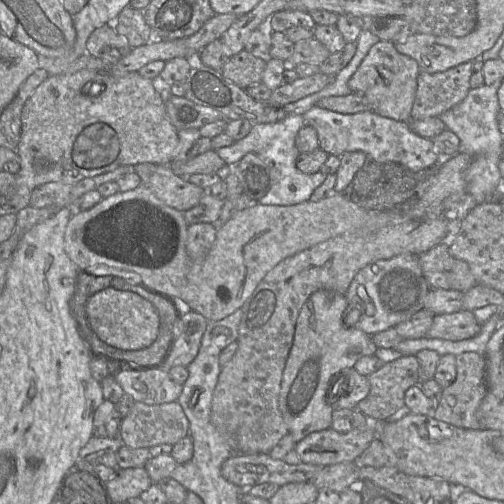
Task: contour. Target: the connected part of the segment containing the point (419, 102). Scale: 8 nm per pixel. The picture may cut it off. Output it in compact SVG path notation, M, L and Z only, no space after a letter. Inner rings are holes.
M465 62L444 72L420 71L412 107L412 120L439 117L461 103L470 91L473 62Z

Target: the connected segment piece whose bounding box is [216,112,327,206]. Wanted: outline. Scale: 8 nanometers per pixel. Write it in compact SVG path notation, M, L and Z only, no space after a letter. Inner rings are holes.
M289 113L280 122L260 123L252 127L246 137L231 146L221 147L216 152L227 165L236 165L247 153L252 152L266 164L269 169L271 187L268 193L258 202L263 205L289 206L310 200L313 191L326 179L327 175L318 171L304 174L296 167L300 154L296 147L296 135L306 125L304 117L299 113Z

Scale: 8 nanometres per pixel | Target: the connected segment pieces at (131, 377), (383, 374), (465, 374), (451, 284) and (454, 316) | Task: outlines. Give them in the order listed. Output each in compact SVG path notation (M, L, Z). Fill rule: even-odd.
M132 368L122 371L115 380L134 401L157 405L178 401L183 385L174 382L168 369L141 370Z
M402 355L398 359L384 363L381 368L368 376L369 394L359 402L359 409L372 422L388 422L403 415L405 393L413 385L419 384L419 362L415 355Z
M465 352L456 356L456 378L442 390L438 407L432 416L456 427L479 429L478 410L487 392L486 358L483 352Z
M440 243L419 256L420 266L431 289L467 292L476 284L468 264L450 254L450 246Z
M462 309L450 314L435 315L426 336L461 341L476 336L481 326L472 311Z

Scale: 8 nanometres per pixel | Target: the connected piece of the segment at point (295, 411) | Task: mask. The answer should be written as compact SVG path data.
M320 289L311 294L300 309L278 399L279 410L295 443L312 432L331 427L332 403L338 393L338 389L333 388L341 385L337 384L340 380L332 380L333 376L353 368L358 359L374 355L377 350L373 335L345 324L347 306L346 294Z

